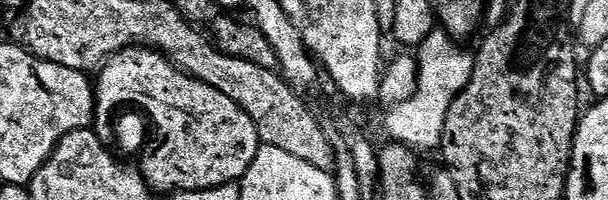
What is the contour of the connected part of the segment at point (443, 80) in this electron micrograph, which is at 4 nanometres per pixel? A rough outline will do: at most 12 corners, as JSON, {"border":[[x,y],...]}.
{"border":[[446,30],[417,48],[418,89],[388,108],[394,142],[440,148],[476,59]]}

